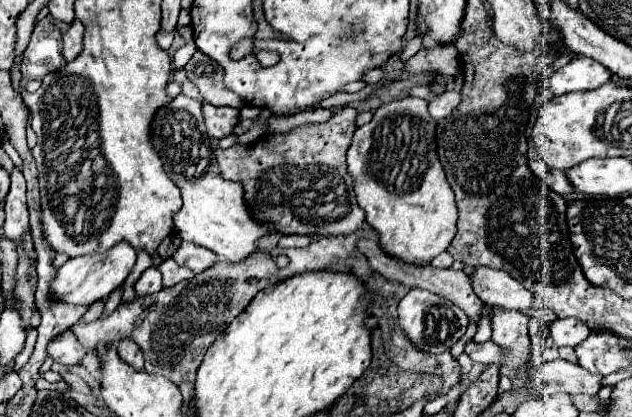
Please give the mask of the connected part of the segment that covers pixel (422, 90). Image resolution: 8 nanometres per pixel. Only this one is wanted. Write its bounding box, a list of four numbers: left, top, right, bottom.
[409,85,461,121]

